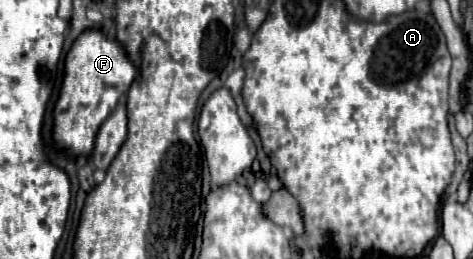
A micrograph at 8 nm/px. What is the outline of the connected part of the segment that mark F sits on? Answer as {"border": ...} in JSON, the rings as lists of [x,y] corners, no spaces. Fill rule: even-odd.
{"border":[[[89,29],[85,31],[69,49],[67,57],[65,57],[65,75],[63,75],[63,83],[61,83],[61,91],[59,91],[59,101],[53,107],[53,141],[57,149],[67,151],[71,157],[77,155],[91,155],[93,151],[93,143],[95,143],[95,135],[101,127],[101,123],[109,117],[109,113],[113,111],[113,107],[117,105],[119,97],[123,93],[127,93],[129,85],[135,79],[135,67],[131,65],[131,61],[127,59],[125,49],[117,43],[117,41],[109,41],[99,29]]]}

